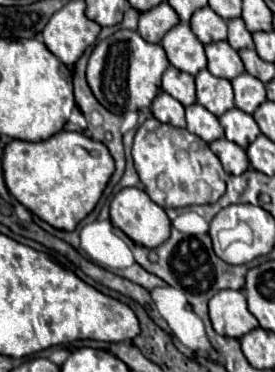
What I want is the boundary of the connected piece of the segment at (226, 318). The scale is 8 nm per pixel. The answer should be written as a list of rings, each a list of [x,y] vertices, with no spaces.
[[[222,289],[218,291],[210,303],[210,323],[218,335],[240,339],[248,331],[258,327],[258,321],[254,321],[254,315],[248,311],[246,297],[242,291],[234,289]]]

